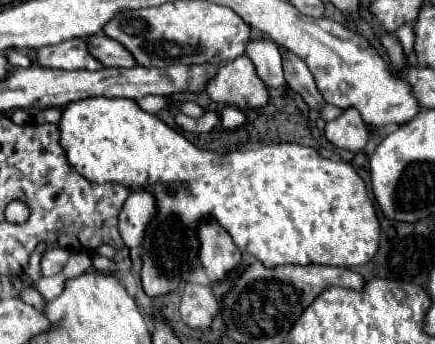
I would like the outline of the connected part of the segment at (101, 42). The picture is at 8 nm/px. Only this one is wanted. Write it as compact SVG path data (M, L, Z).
M106 35L86 37L88 51L96 57L104 67L136 67L134 57L114 39Z

